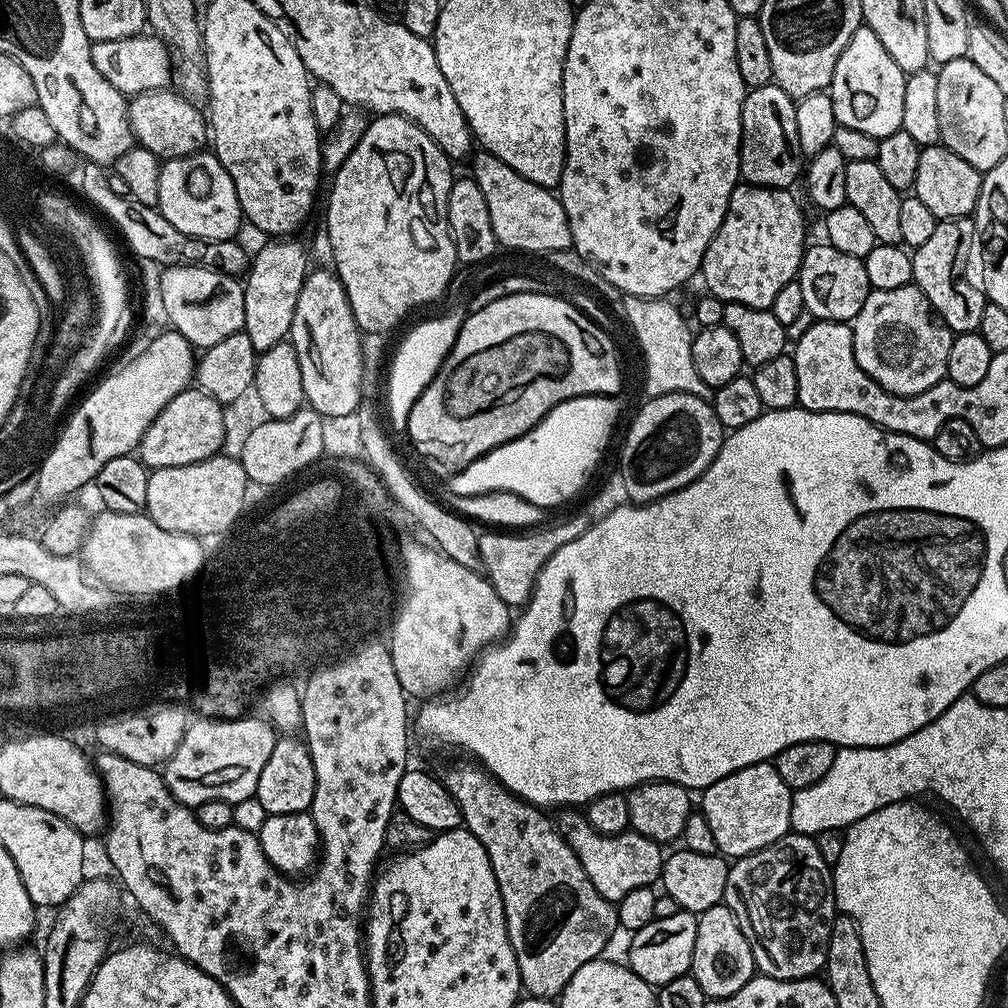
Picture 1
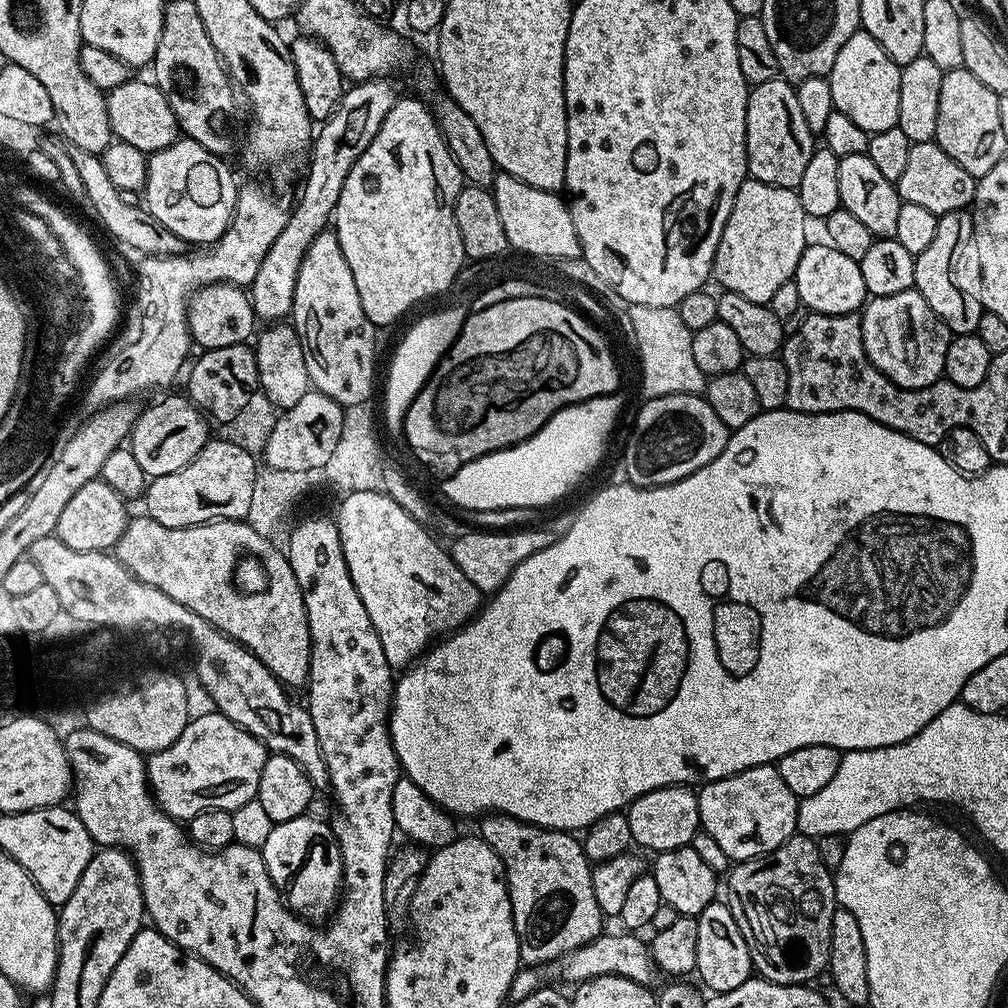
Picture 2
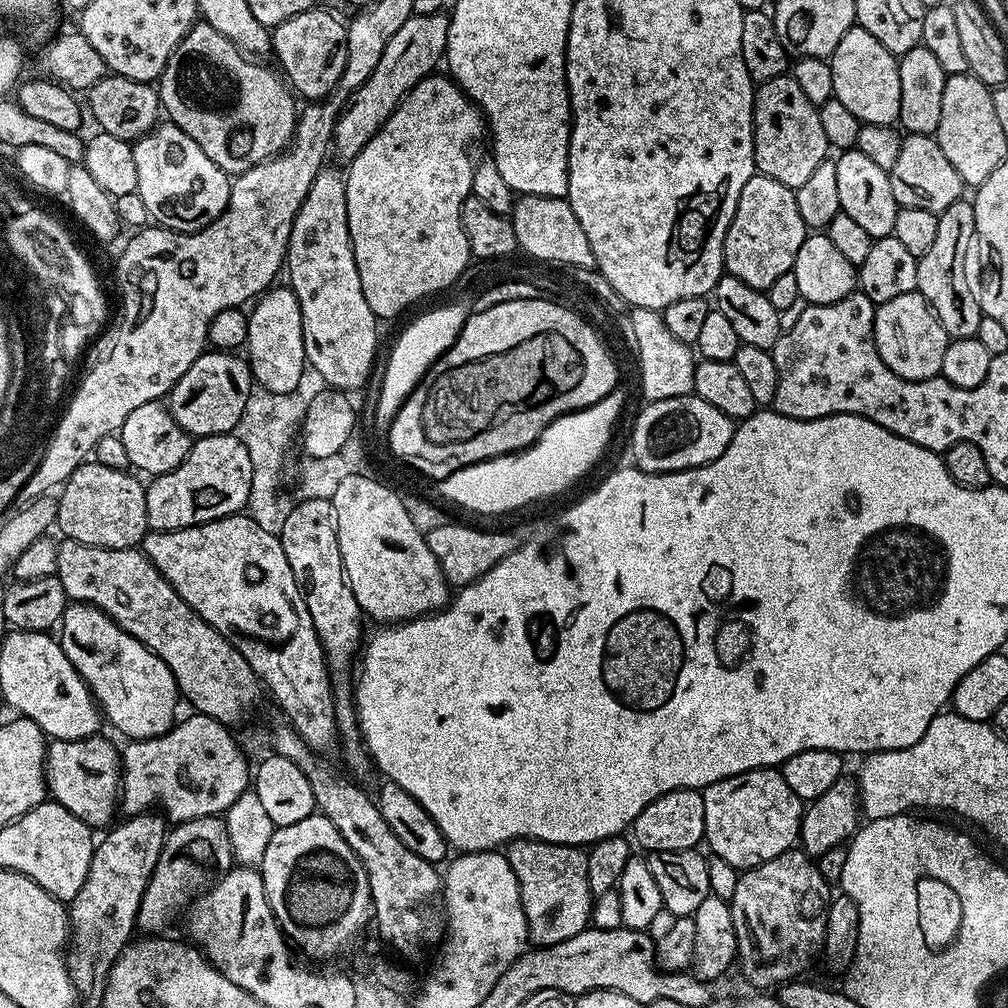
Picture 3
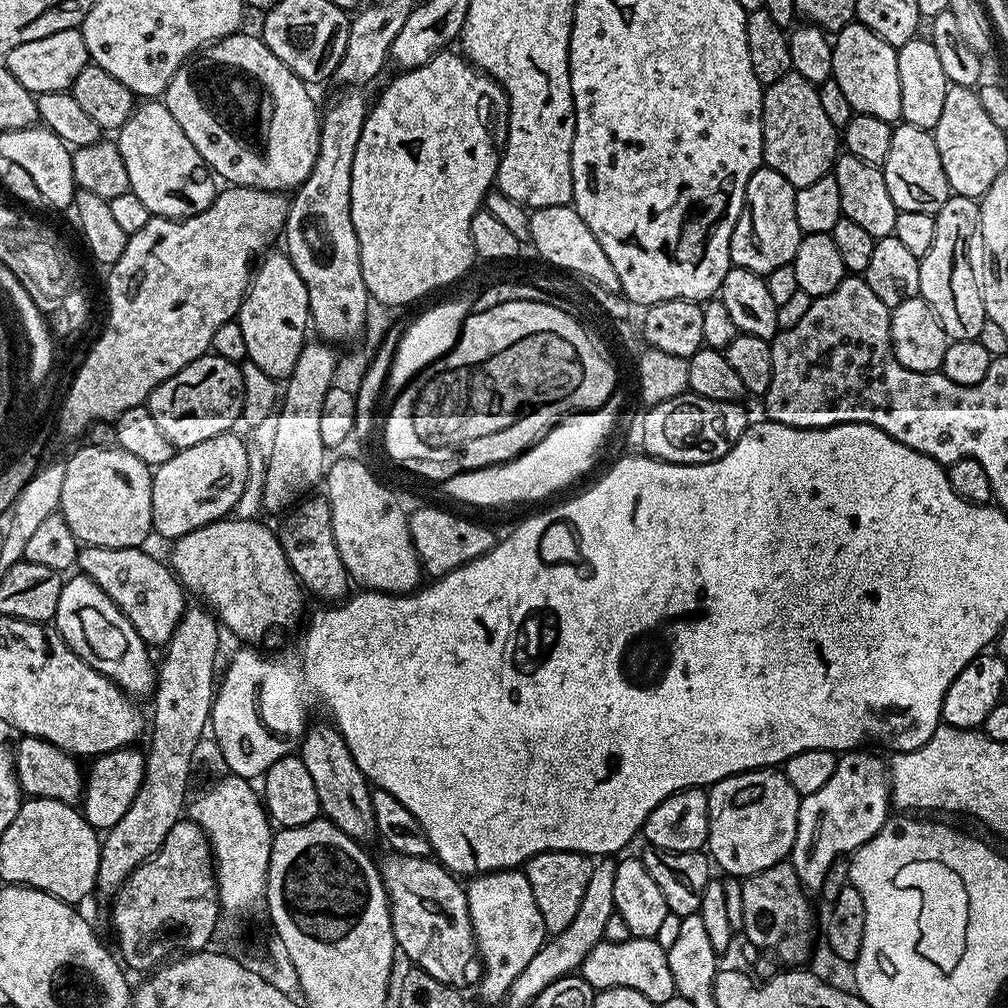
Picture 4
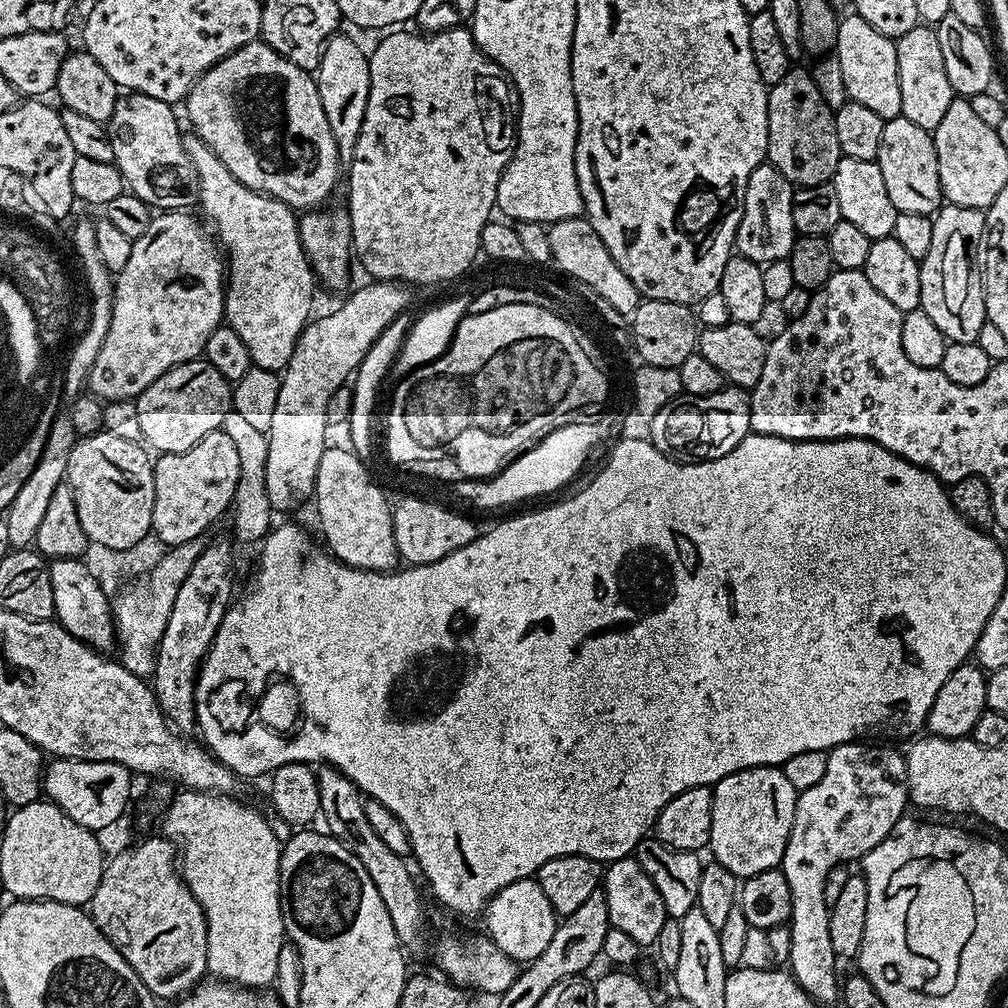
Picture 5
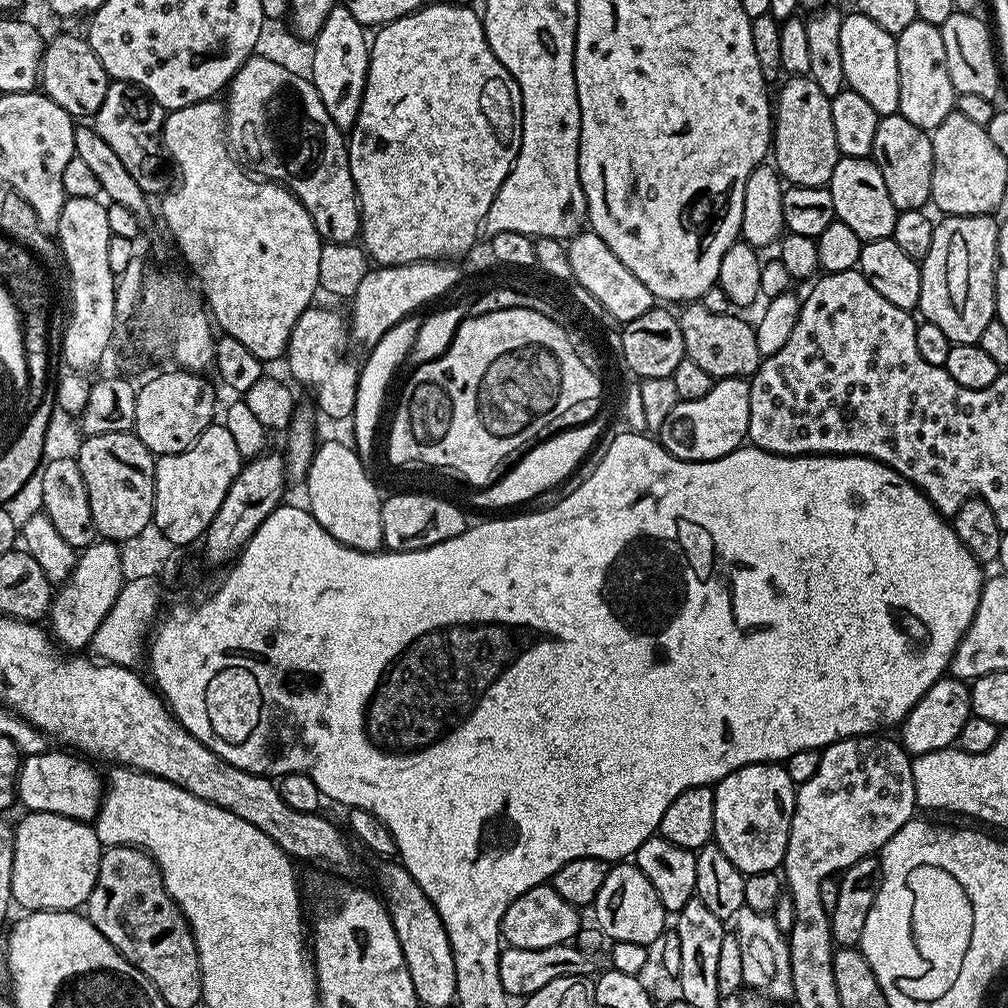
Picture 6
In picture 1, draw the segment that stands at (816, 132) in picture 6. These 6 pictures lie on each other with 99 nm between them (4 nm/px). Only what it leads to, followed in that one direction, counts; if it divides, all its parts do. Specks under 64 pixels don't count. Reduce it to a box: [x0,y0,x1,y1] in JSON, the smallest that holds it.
[740,82,806,189]

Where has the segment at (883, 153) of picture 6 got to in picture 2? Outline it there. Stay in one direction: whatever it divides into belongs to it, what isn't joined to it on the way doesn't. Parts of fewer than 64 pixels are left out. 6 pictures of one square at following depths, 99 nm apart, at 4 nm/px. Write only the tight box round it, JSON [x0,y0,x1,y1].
[895,140,977,216]

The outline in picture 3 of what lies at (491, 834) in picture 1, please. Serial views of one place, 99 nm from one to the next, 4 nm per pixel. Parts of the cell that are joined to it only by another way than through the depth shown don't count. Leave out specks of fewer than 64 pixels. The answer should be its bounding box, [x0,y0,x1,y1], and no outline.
[506,838,594,948]

